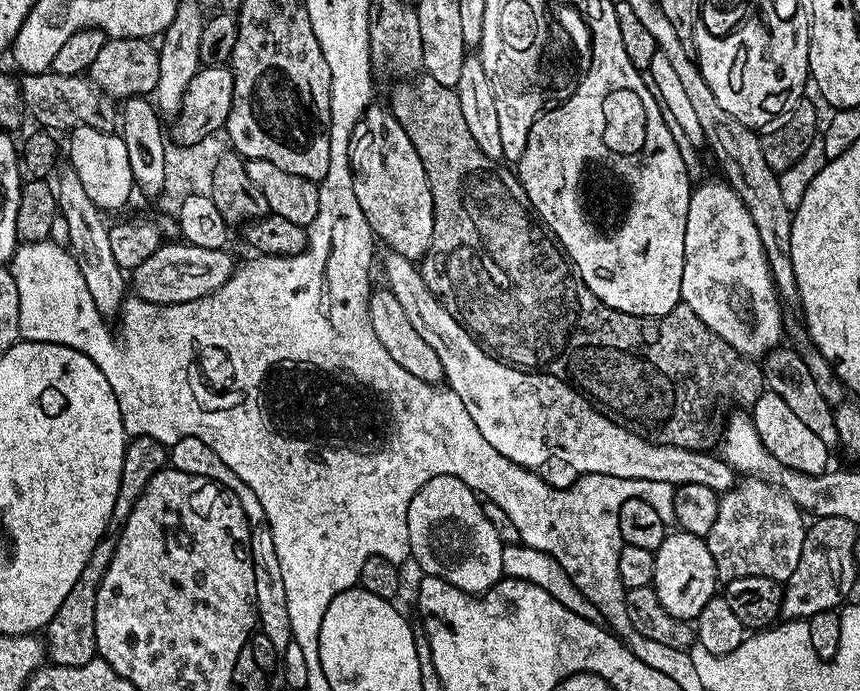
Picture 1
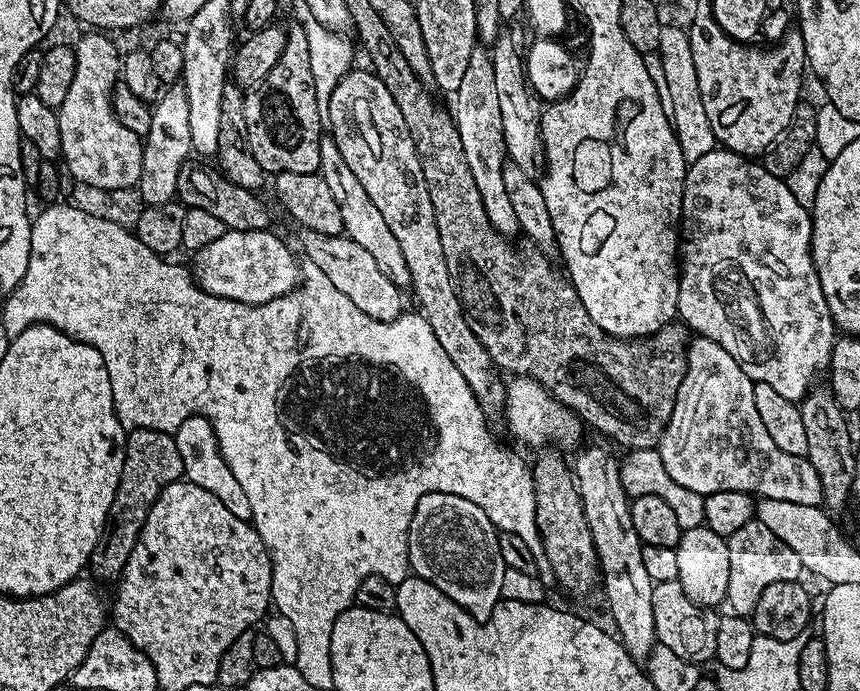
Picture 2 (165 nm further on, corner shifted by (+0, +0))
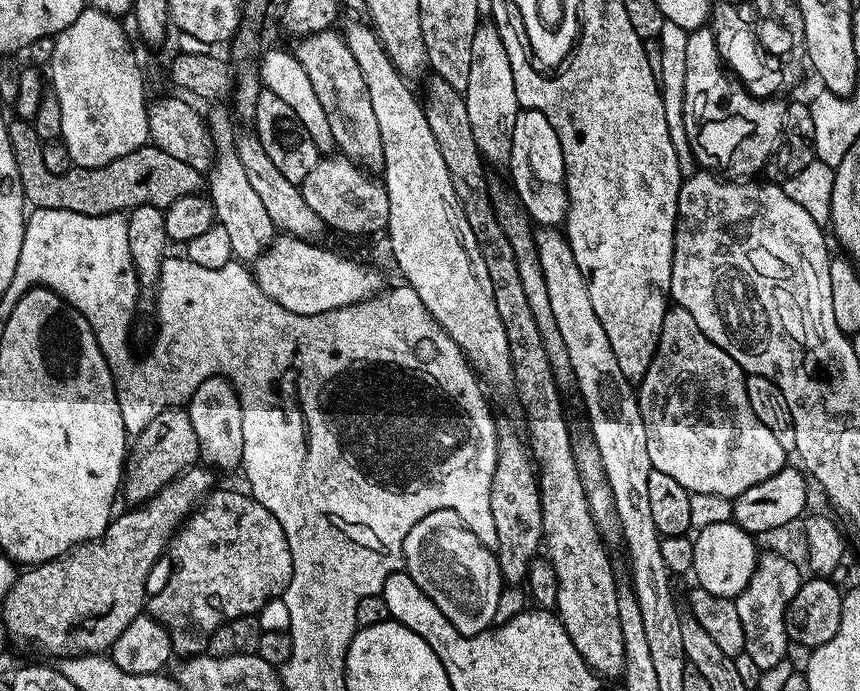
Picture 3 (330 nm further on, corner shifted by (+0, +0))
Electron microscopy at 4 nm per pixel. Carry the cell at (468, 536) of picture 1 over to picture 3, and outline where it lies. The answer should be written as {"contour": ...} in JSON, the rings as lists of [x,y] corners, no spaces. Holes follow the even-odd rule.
{"contour":[[[434,510],[426,514],[422,522],[414,522],[404,543],[404,568],[462,635],[477,636],[493,627],[494,610],[498,610],[498,598],[506,587],[500,577],[500,564],[496,561],[495,551],[478,542],[478,534],[474,534],[454,510]]]}

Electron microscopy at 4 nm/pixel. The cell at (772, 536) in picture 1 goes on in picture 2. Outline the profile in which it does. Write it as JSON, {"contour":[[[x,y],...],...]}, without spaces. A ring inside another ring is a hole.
{"contour":[[[753,519],[742,526],[742,530],[734,530],[734,534],[727,536],[728,549],[730,550],[730,586],[728,587],[727,607],[735,615],[745,618],[751,617],[756,609],[758,598],[766,586],[774,586],[774,582],[799,581],[802,567],[797,554],[786,546],[762,522]]]}

